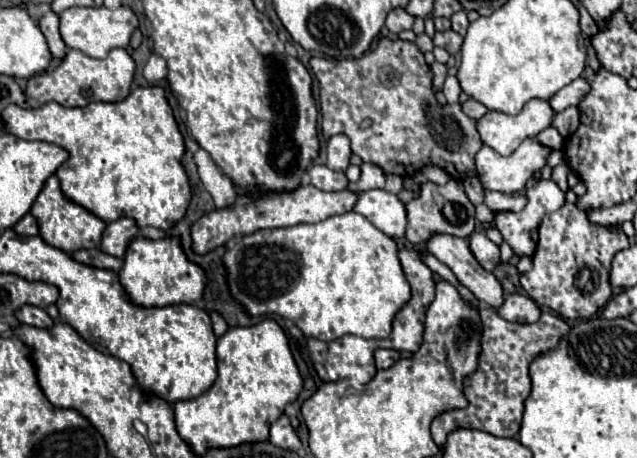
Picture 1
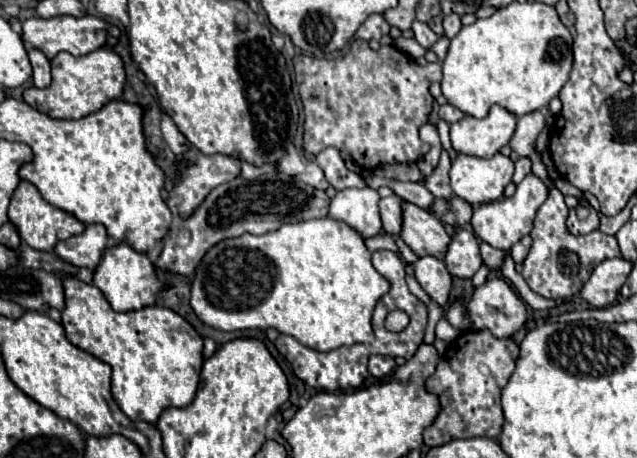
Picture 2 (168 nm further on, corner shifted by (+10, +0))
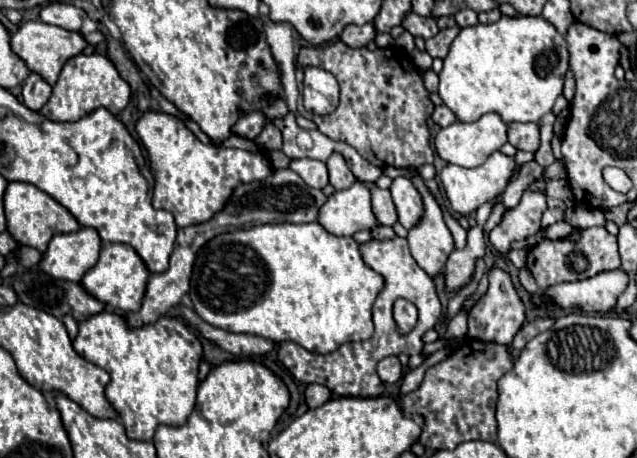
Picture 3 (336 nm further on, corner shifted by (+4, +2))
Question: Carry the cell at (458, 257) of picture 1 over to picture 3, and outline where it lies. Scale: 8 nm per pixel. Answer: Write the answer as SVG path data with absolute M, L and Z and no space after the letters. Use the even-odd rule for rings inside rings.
M397 176L389 188L393 196L393 204L397 204L397 218L405 228L411 228L415 220L419 220L419 212L423 212L423 198L419 196L417 188L411 184L409 178Z

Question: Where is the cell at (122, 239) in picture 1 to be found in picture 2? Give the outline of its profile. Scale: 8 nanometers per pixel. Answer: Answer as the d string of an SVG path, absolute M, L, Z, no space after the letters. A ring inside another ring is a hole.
M89 224L85 228L83 234L73 236L65 242L59 242L55 252L63 258L73 262L75 266L87 266L87 268L95 268L101 260L101 254L107 246L107 230L101 224Z

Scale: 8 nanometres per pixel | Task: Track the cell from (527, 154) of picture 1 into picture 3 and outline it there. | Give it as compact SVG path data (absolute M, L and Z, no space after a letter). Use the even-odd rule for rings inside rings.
M493 152L485 164L477 166L477 168L459 168L459 166L453 166L453 164L447 164L443 170L441 170L441 186L445 190L445 196L449 200L449 206L453 212L461 214L461 216L467 216L471 212L475 212L481 204L485 204L487 200L491 200L495 194L503 192L505 186L507 186L507 180L515 168L515 164L525 164L525 162L531 162L533 160L533 154L531 152L517 152L515 156L505 156L501 152Z

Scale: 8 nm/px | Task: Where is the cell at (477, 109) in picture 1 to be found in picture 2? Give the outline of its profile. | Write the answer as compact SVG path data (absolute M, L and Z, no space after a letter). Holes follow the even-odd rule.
M445 104L445 106L441 106L441 108L439 108L439 116L441 116L445 122L453 124L453 122L461 120L465 114L463 114L459 108L455 108L453 104Z

